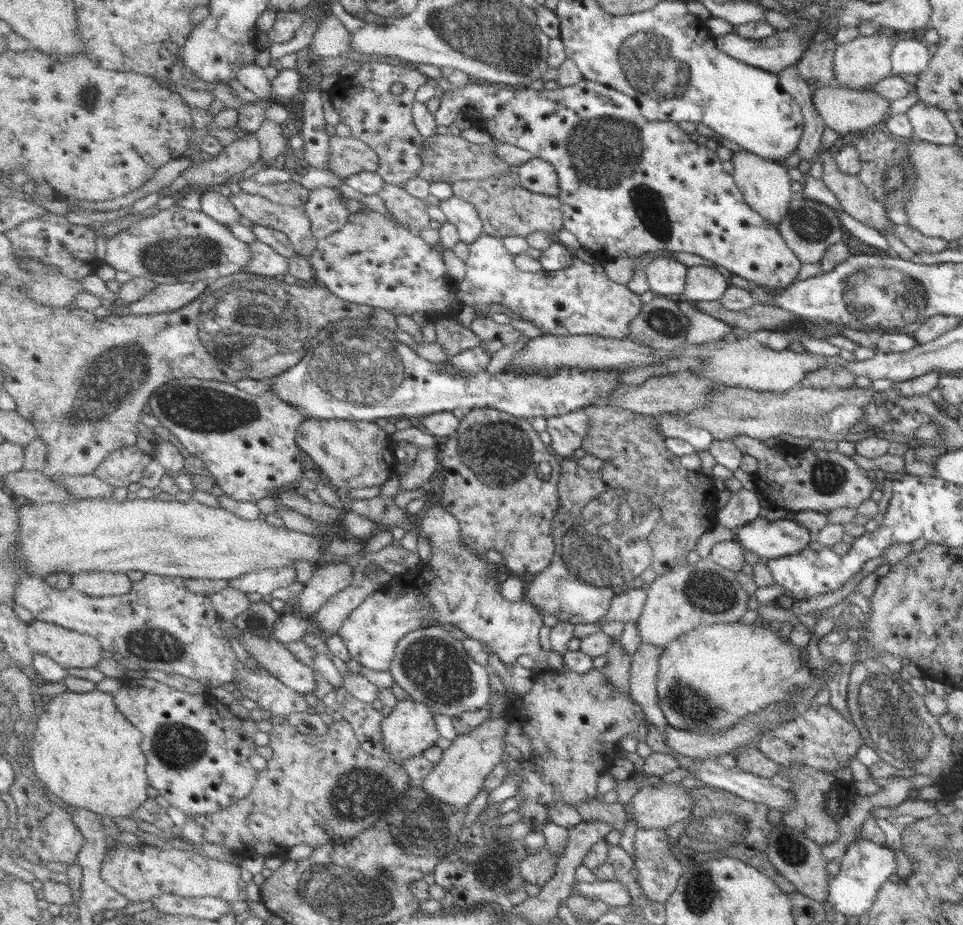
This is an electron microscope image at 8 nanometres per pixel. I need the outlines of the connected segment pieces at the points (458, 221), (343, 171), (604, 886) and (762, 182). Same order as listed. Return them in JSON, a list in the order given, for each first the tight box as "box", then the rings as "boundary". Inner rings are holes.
[{"box":[440,194,485,246],"boundary":[[[455,194],[452,198],[441,201],[440,206],[449,221],[459,228],[462,241],[468,246],[476,243],[485,234],[485,220],[475,204],[469,200]]]},{"box":[328,135,380,180],"boundary":[[[335,135],[330,141],[330,148],[332,159],[328,159],[328,169],[344,180],[364,172],[378,172],[380,169],[378,152],[364,140],[353,136],[342,138]]]},{"box":[574,881,632,909],"boundary":[[[579,881],[576,887],[577,890],[574,894],[589,896],[594,900],[603,900],[614,909],[628,906],[632,902],[632,894],[630,894],[627,884],[622,881],[598,881],[595,883]]]},{"box":[731,151,795,226],"boundary":[[[745,151],[734,152],[731,162],[734,165],[734,180],[737,181],[737,187],[741,189],[745,200],[773,226],[778,226],[788,212],[791,199],[795,197],[791,189],[793,181],[787,169]]]}]

